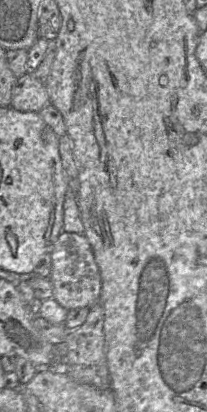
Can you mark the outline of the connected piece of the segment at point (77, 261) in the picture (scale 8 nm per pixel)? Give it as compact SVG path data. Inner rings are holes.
M62 232L52 251L52 271L49 279L53 286L53 299L67 310L91 307L100 299L101 275L91 244L85 234Z

